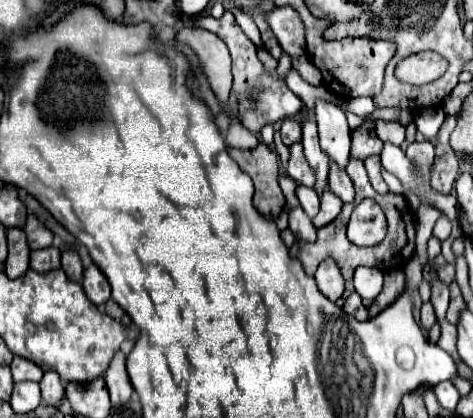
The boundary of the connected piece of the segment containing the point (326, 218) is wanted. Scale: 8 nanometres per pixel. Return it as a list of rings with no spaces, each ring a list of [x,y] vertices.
[[[326,190],[322,196],[320,196],[322,204],[320,204],[320,212],[318,216],[312,220],[316,228],[322,228],[326,224],[330,224],[332,220],[338,218],[340,210],[342,210],[342,200],[338,200],[338,196],[334,196],[330,190]]]

